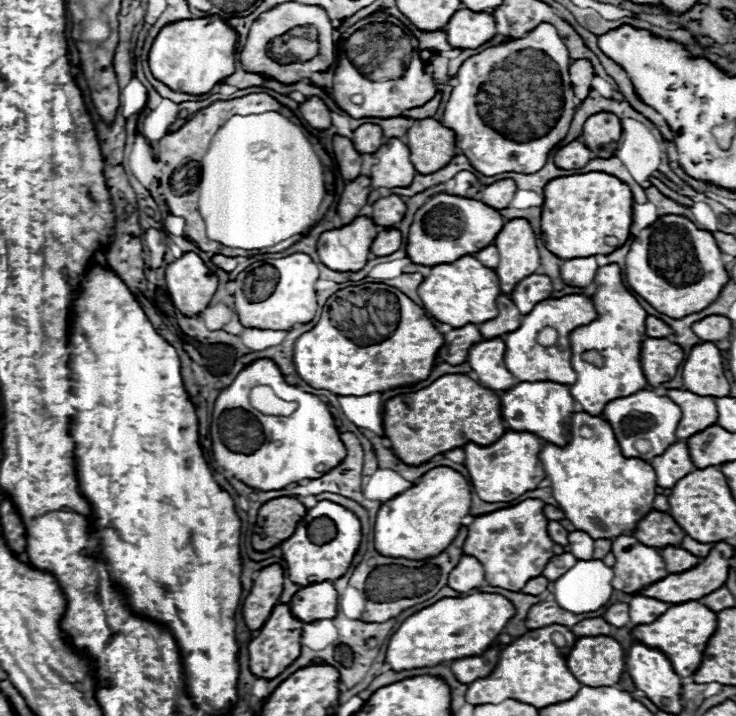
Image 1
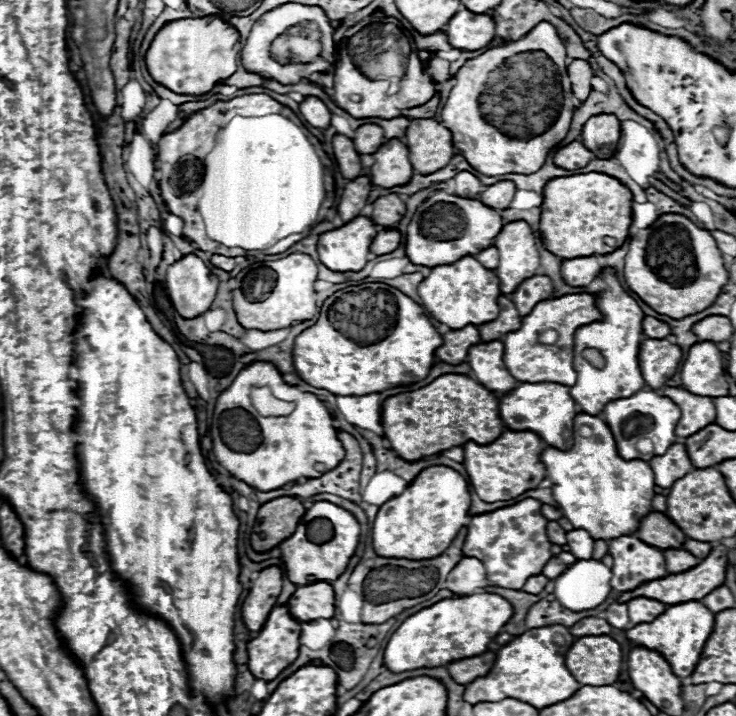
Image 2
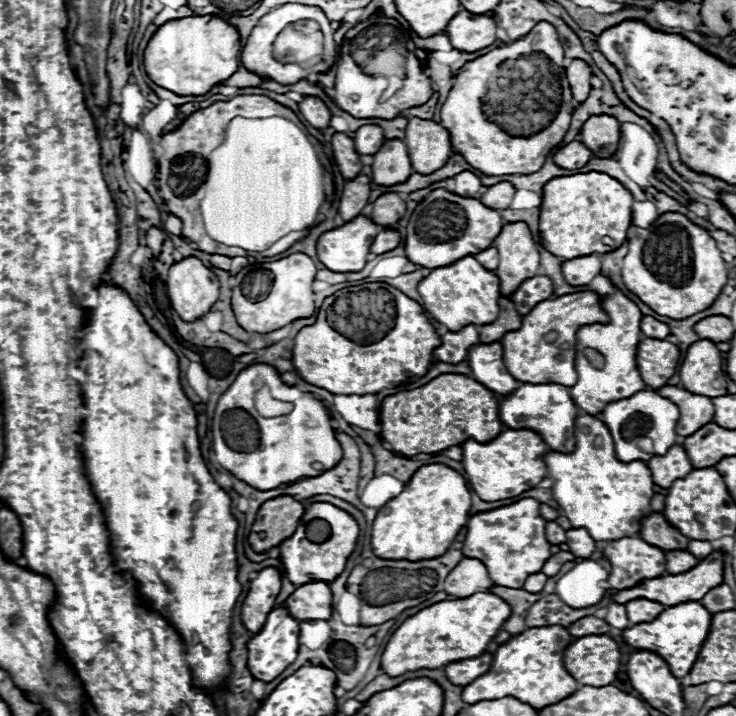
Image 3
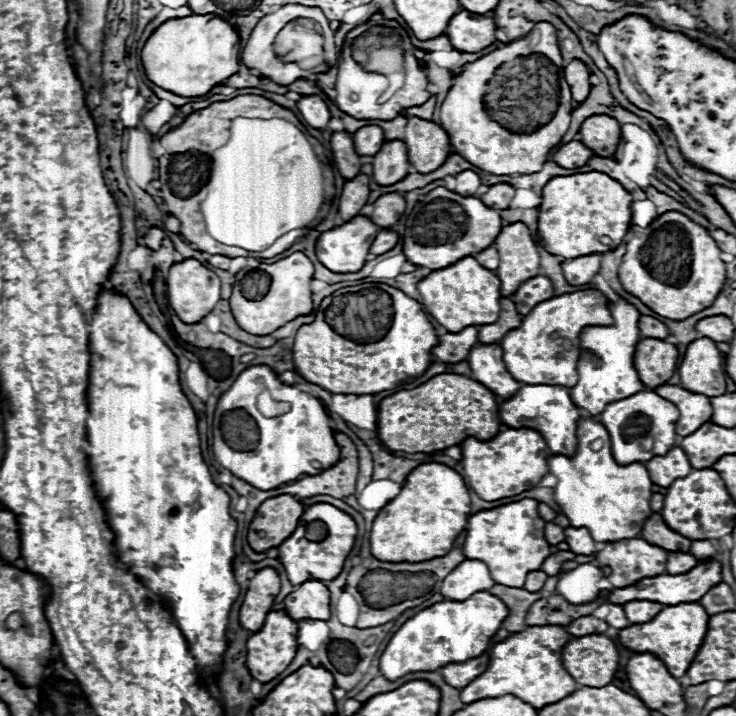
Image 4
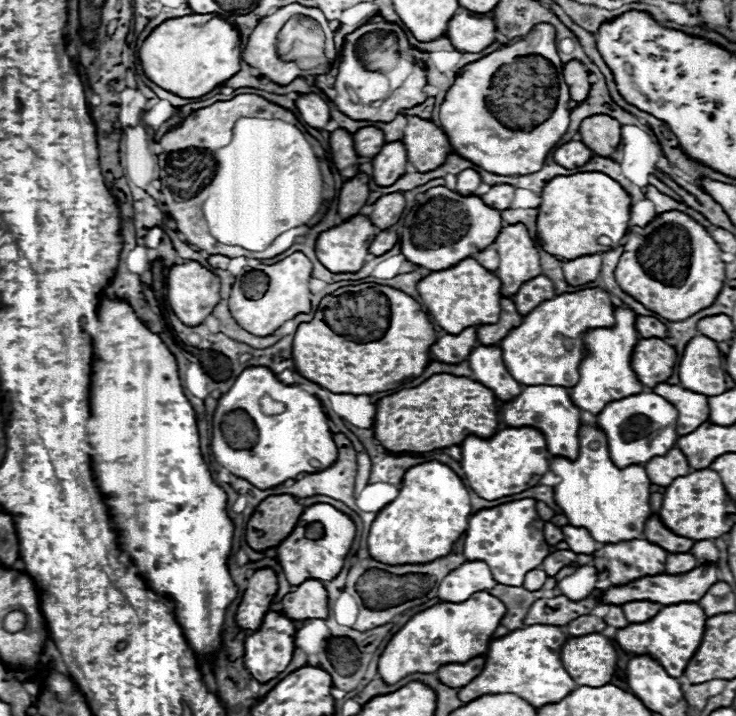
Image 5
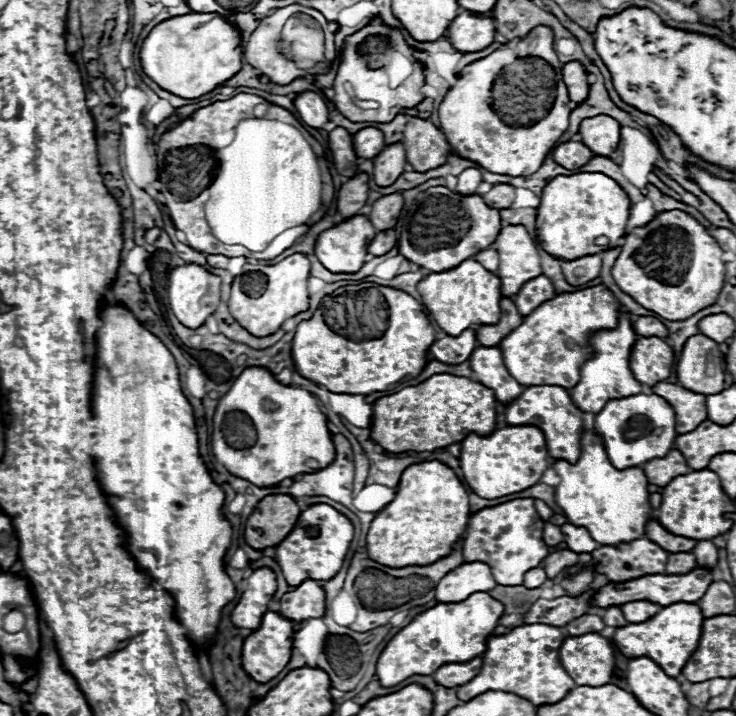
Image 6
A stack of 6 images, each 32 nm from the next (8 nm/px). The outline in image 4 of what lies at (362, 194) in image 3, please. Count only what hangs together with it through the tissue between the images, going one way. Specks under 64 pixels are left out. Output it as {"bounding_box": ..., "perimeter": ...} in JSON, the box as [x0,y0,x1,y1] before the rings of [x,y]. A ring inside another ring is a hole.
{"bounding_box":[338,174,370,220],"perimeter":[[[358,174],[356,178],[352,178],[344,184],[344,190],[340,196],[340,206],[338,206],[338,212],[344,220],[352,220],[354,216],[360,214],[360,208],[366,204],[368,194],[370,194],[368,182],[370,182],[370,178],[366,174]]]}

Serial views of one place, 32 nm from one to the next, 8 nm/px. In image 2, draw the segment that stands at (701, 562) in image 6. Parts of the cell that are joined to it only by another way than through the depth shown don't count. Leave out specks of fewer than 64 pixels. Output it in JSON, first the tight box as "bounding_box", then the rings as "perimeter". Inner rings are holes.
{"bounding_box":[684,538,712,558],"perimeter":[[[686,538],[684,548],[686,548],[690,554],[694,554],[696,558],[706,558],[706,556],[710,554],[710,550],[712,550],[712,544],[710,544],[710,542],[694,542],[692,538]]]}

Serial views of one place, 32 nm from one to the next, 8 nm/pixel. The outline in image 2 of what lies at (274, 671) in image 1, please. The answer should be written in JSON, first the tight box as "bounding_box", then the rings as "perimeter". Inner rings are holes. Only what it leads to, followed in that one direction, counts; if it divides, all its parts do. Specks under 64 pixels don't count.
{"bounding_box":[248,606,300,680],"perimeter":[[[274,606],[268,620],[256,638],[248,642],[248,668],[260,680],[274,680],[286,666],[290,666],[300,652],[300,620],[296,620],[288,606]]]}

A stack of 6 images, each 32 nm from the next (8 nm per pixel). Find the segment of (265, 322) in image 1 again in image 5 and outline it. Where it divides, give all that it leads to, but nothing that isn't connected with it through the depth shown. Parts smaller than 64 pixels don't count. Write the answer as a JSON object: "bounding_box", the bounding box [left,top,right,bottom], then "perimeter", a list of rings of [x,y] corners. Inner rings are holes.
{"bounding_box":[230,252,312,334],"perimeter":[[[294,252],[292,256],[276,262],[276,264],[262,264],[258,266],[258,270],[266,272],[270,278],[270,286],[268,292],[260,298],[260,300],[248,300],[242,290],[240,284],[236,282],[232,286],[232,294],[230,294],[230,312],[236,318],[236,322],[240,322],[240,326],[244,326],[244,330],[248,330],[250,334],[272,334],[274,330],[278,330],[288,318],[294,318],[296,314],[306,314],[308,310],[312,310],[312,302],[310,302],[310,278],[312,278],[312,262],[300,254]]]}

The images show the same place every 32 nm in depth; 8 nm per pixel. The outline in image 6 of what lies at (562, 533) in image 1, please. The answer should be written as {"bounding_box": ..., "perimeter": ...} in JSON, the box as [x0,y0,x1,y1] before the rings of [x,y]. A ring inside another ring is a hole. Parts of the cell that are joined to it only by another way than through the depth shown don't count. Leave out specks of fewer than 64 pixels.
{"bounding_box":[542,522,564,546],"perimeter":[[[546,522],[546,524],[544,524],[544,534],[542,534],[542,538],[544,538],[544,542],[546,542],[548,546],[556,546],[556,544],[560,544],[560,542],[564,540],[564,534],[562,534],[562,530],[560,530],[558,526]]]}

